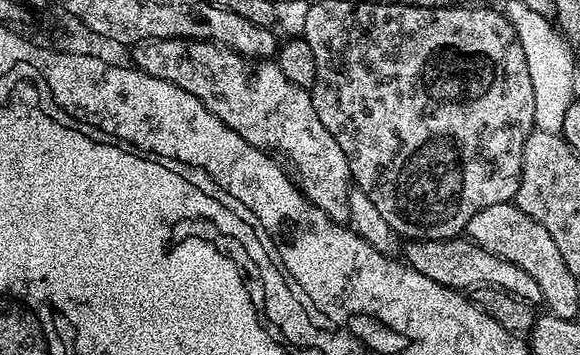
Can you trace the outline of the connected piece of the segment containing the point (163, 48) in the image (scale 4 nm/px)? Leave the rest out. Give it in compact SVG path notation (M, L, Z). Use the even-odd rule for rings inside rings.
M153 38L147 42L138 42L132 48L132 54L132 62L137 69L143 70L148 76L168 80L184 88L184 92L192 92L192 96L203 102L221 122L228 124L232 132L244 136L248 144L277 159L301 194L316 204L316 208L320 208L334 222L349 223L348 196L352 189L352 179L348 160L340 144L336 144L332 132L320 124L320 116L316 116L316 108L312 108L310 91L294 86L292 80L280 72L277 61L259 61L258 70L253 70L250 67L253 65L235 50L218 42L192 42L189 38Z

